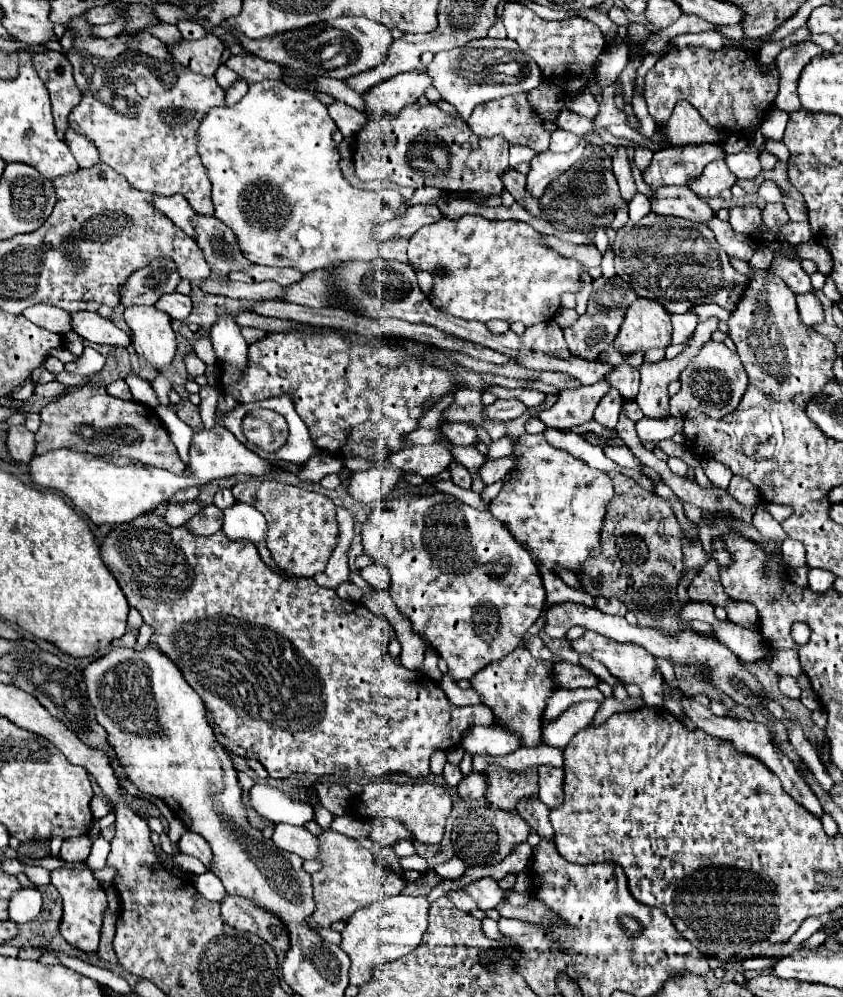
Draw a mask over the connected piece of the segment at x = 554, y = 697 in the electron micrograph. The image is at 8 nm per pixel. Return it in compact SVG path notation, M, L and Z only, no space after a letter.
M579 687L579 689L553 689L551 697L547 699L547 707L543 709L543 727L547 727L551 721L555 721L561 713L565 713L571 705L585 701L585 699L595 699L601 701L603 695L597 687Z

